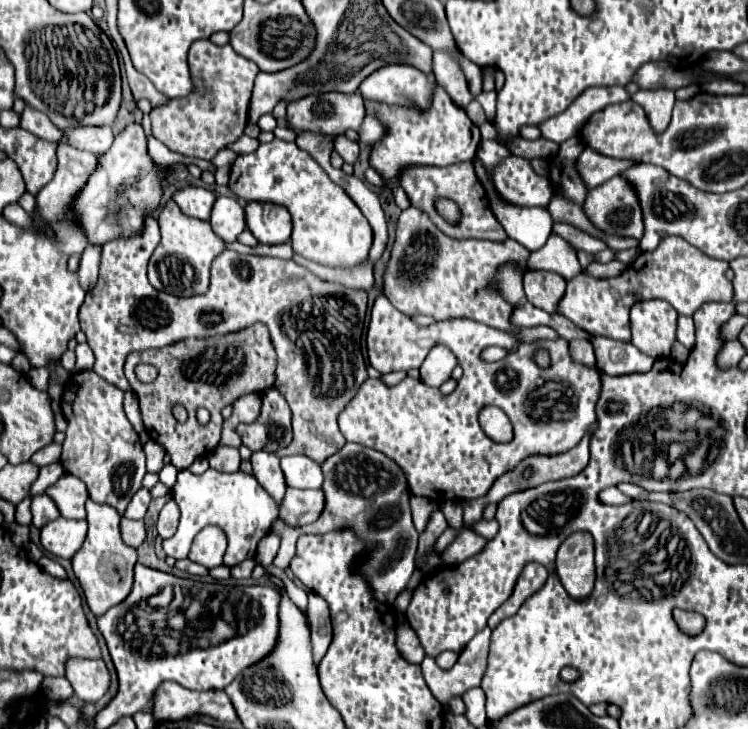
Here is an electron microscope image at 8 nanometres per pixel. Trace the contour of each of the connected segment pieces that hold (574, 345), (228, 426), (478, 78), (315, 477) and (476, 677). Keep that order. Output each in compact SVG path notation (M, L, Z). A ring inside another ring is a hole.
M572 340L570 342L570 356L574 362L588 366L588 368L596 368L596 354L594 348L588 340Z
M234 418L224 422L222 440L220 440L222 446L234 446L234 448L240 448L240 446L242 446L242 442L240 442L240 438L238 438L238 434L236 434L236 426L238 426L238 422L234 422Z
M464 56L460 58L460 64L462 64L462 70L466 74L472 94L480 94L482 92L482 68L476 66L474 62L468 62L468 58L464 58Z
M304 454L284 456L282 470L290 488L322 488L324 484L322 466Z
M490 628L478 632L460 652L456 664L450 670L424 670L428 688L442 704L448 704L452 698L460 698L466 690L480 686L486 670L490 632Z

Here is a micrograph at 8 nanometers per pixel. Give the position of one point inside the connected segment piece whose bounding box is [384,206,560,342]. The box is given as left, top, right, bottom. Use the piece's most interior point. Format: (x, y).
(429, 273)

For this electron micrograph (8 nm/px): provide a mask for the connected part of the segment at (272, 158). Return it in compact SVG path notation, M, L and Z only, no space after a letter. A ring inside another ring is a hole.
M274 138L268 144L260 144L256 152L238 156L236 162L232 164L228 186L238 198L268 198L268 202L272 204L286 206L294 224L292 248L296 254L330 268L354 268L368 260L372 248L372 228L368 220L354 204L354 200L328 178L328 174L320 168L320 164L314 158L310 158L308 152L300 150L294 142Z

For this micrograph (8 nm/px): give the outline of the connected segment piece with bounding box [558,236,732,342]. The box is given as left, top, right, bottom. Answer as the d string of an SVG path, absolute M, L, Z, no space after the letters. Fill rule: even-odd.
M680 236L664 238L654 252L642 252L620 276L614 278L590 278L576 276L568 282L562 300L558 302L558 312L572 320L578 328L584 328L596 336L606 336L622 342L630 342L630 306L644 298L662 298L670 302L678 314L692 316L702 304L718 300L732 300L732 282L726 278L728 262L714 260L704 252L696 250L692 244L684 242Z

